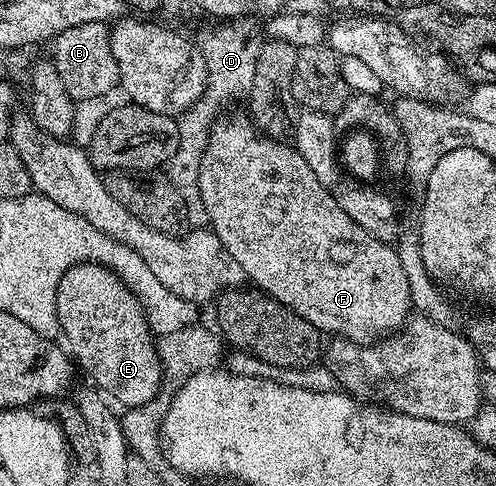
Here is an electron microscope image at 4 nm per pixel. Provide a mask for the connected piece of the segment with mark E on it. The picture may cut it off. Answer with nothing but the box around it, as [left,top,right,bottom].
[56,263,162,409]

